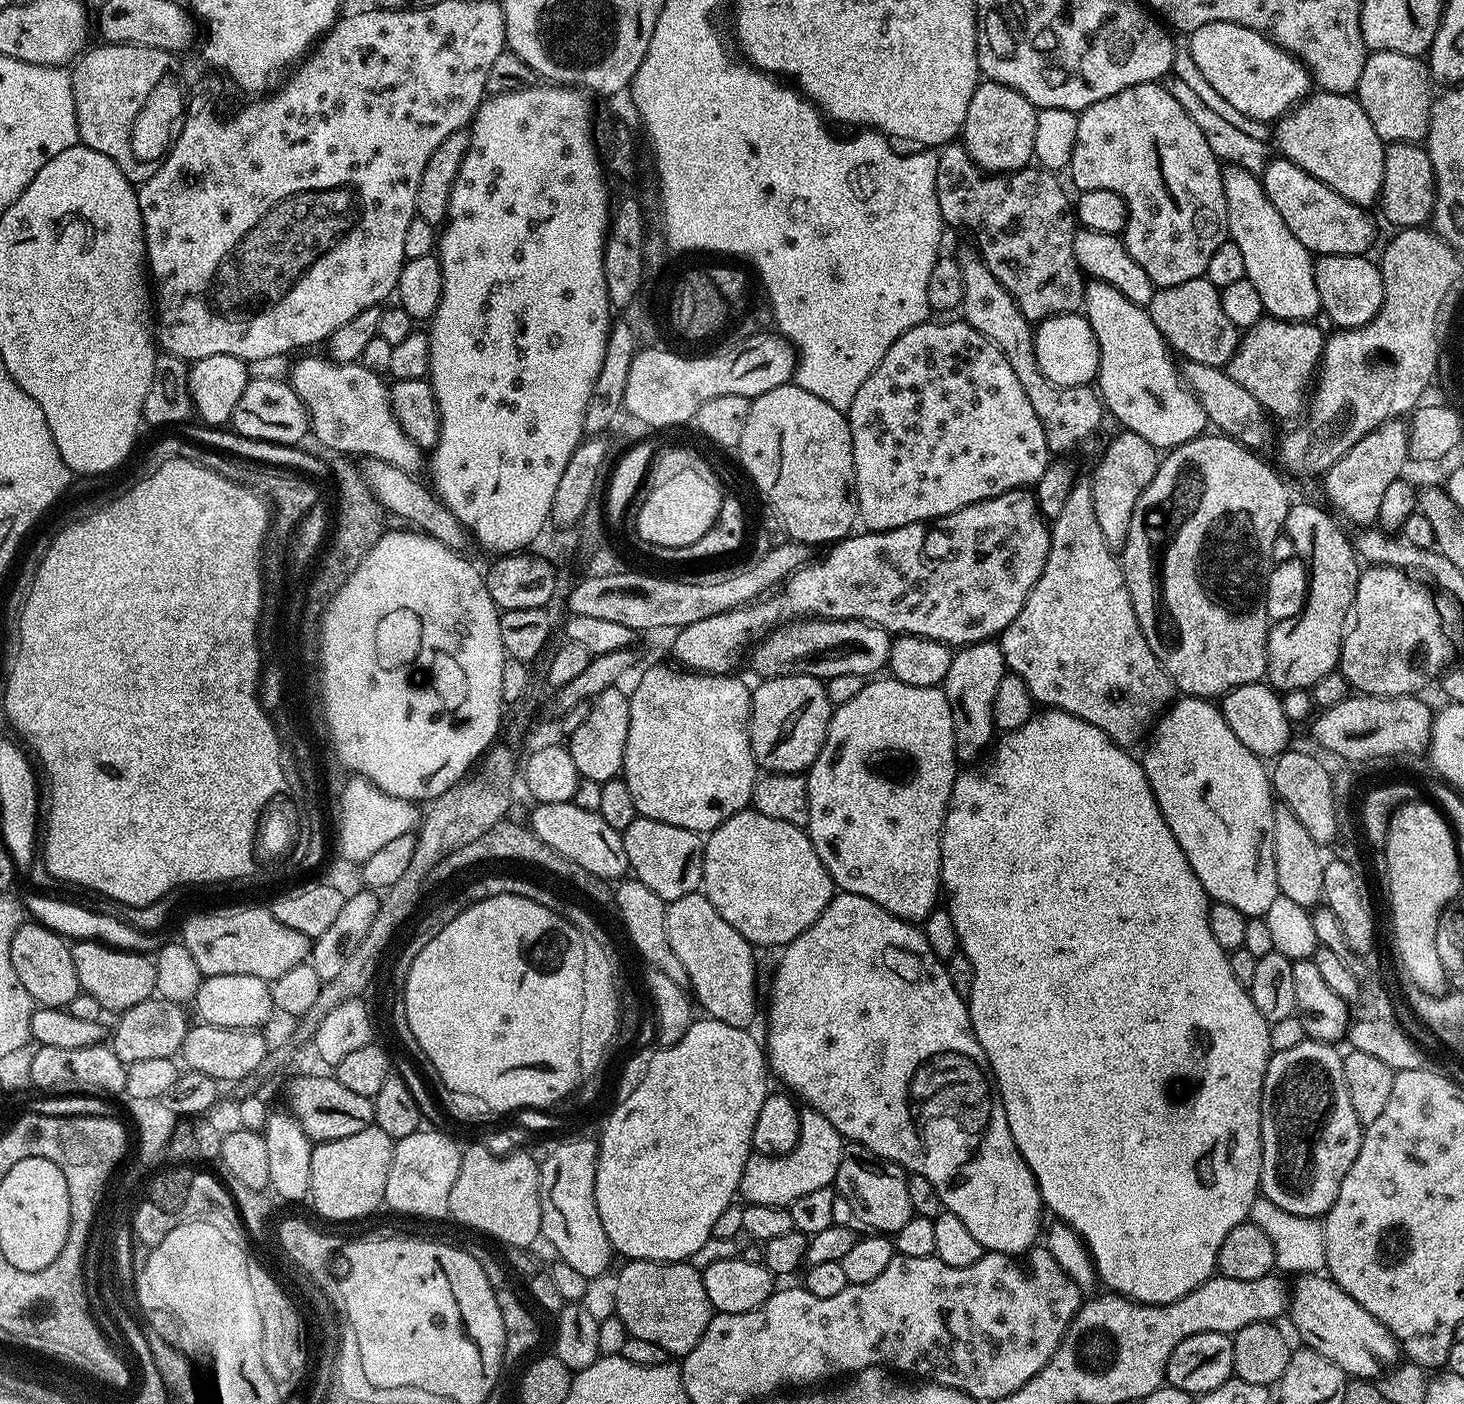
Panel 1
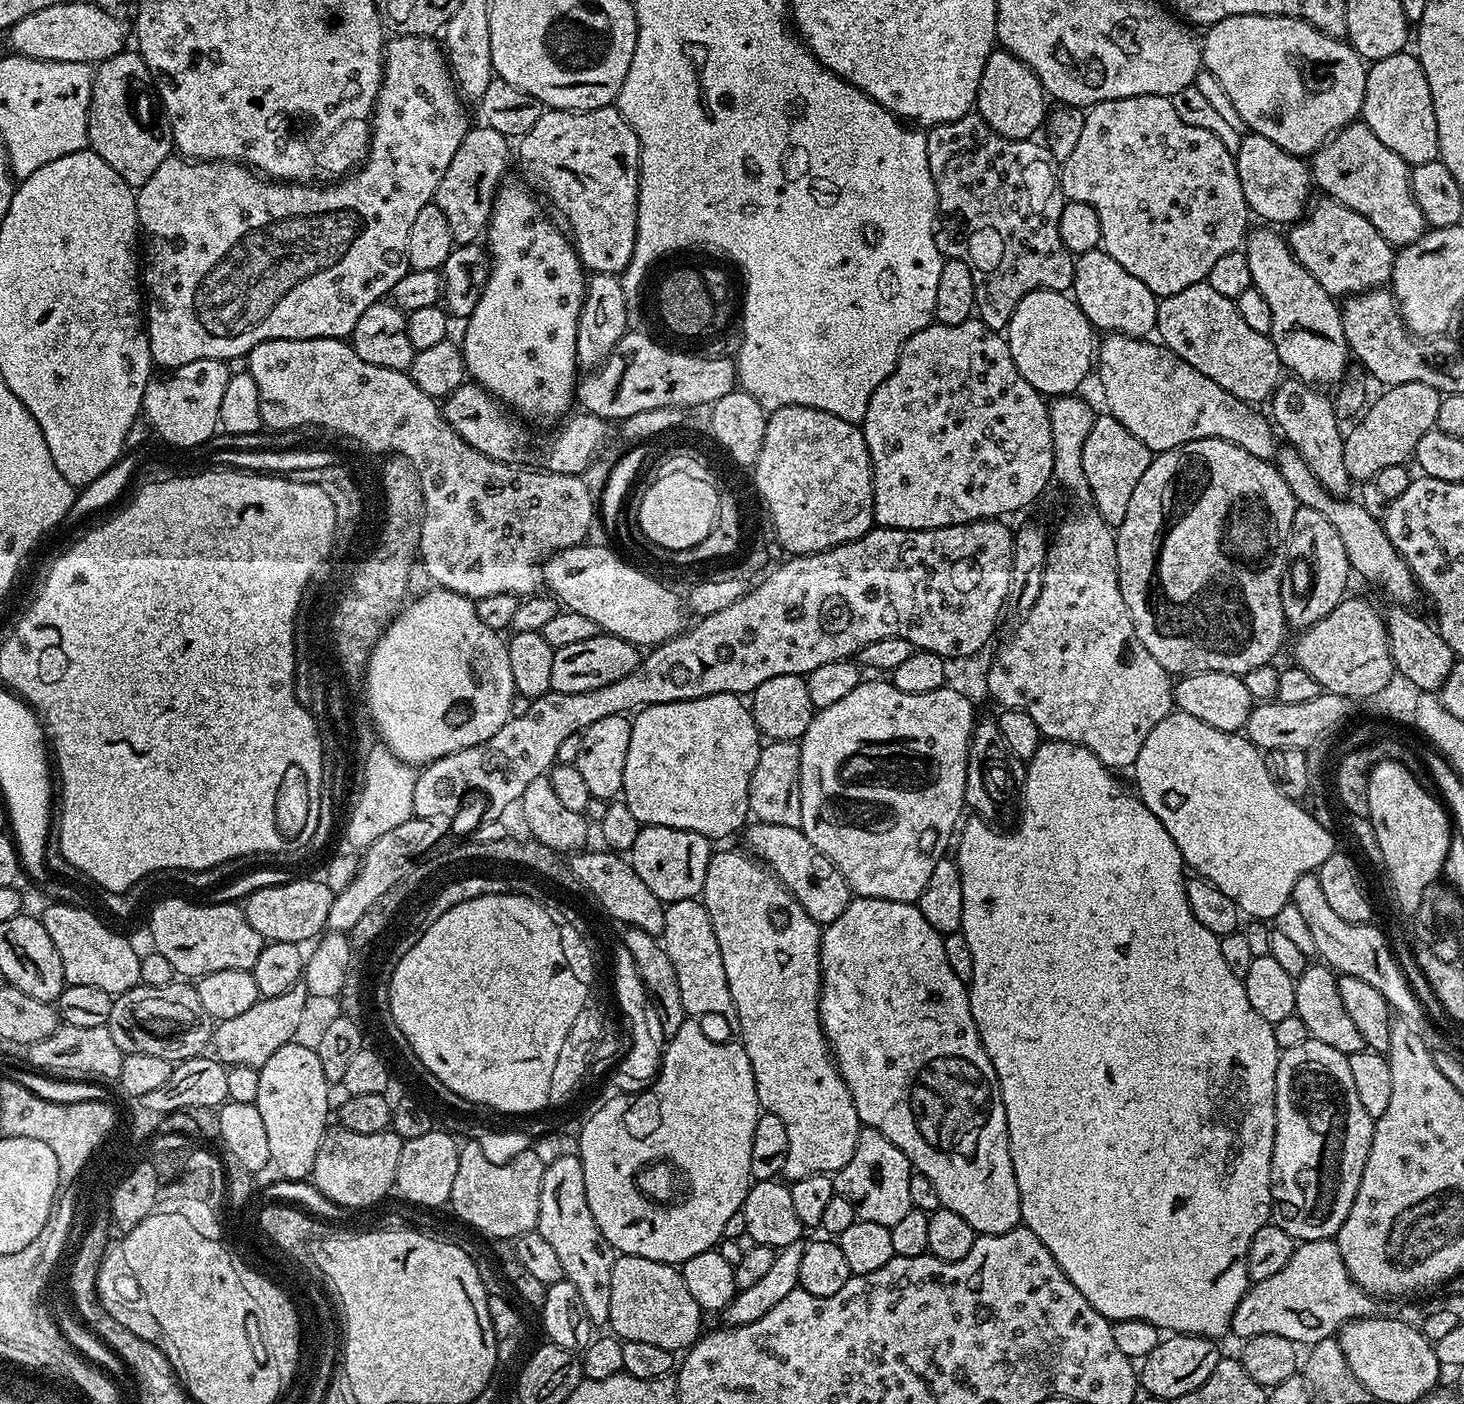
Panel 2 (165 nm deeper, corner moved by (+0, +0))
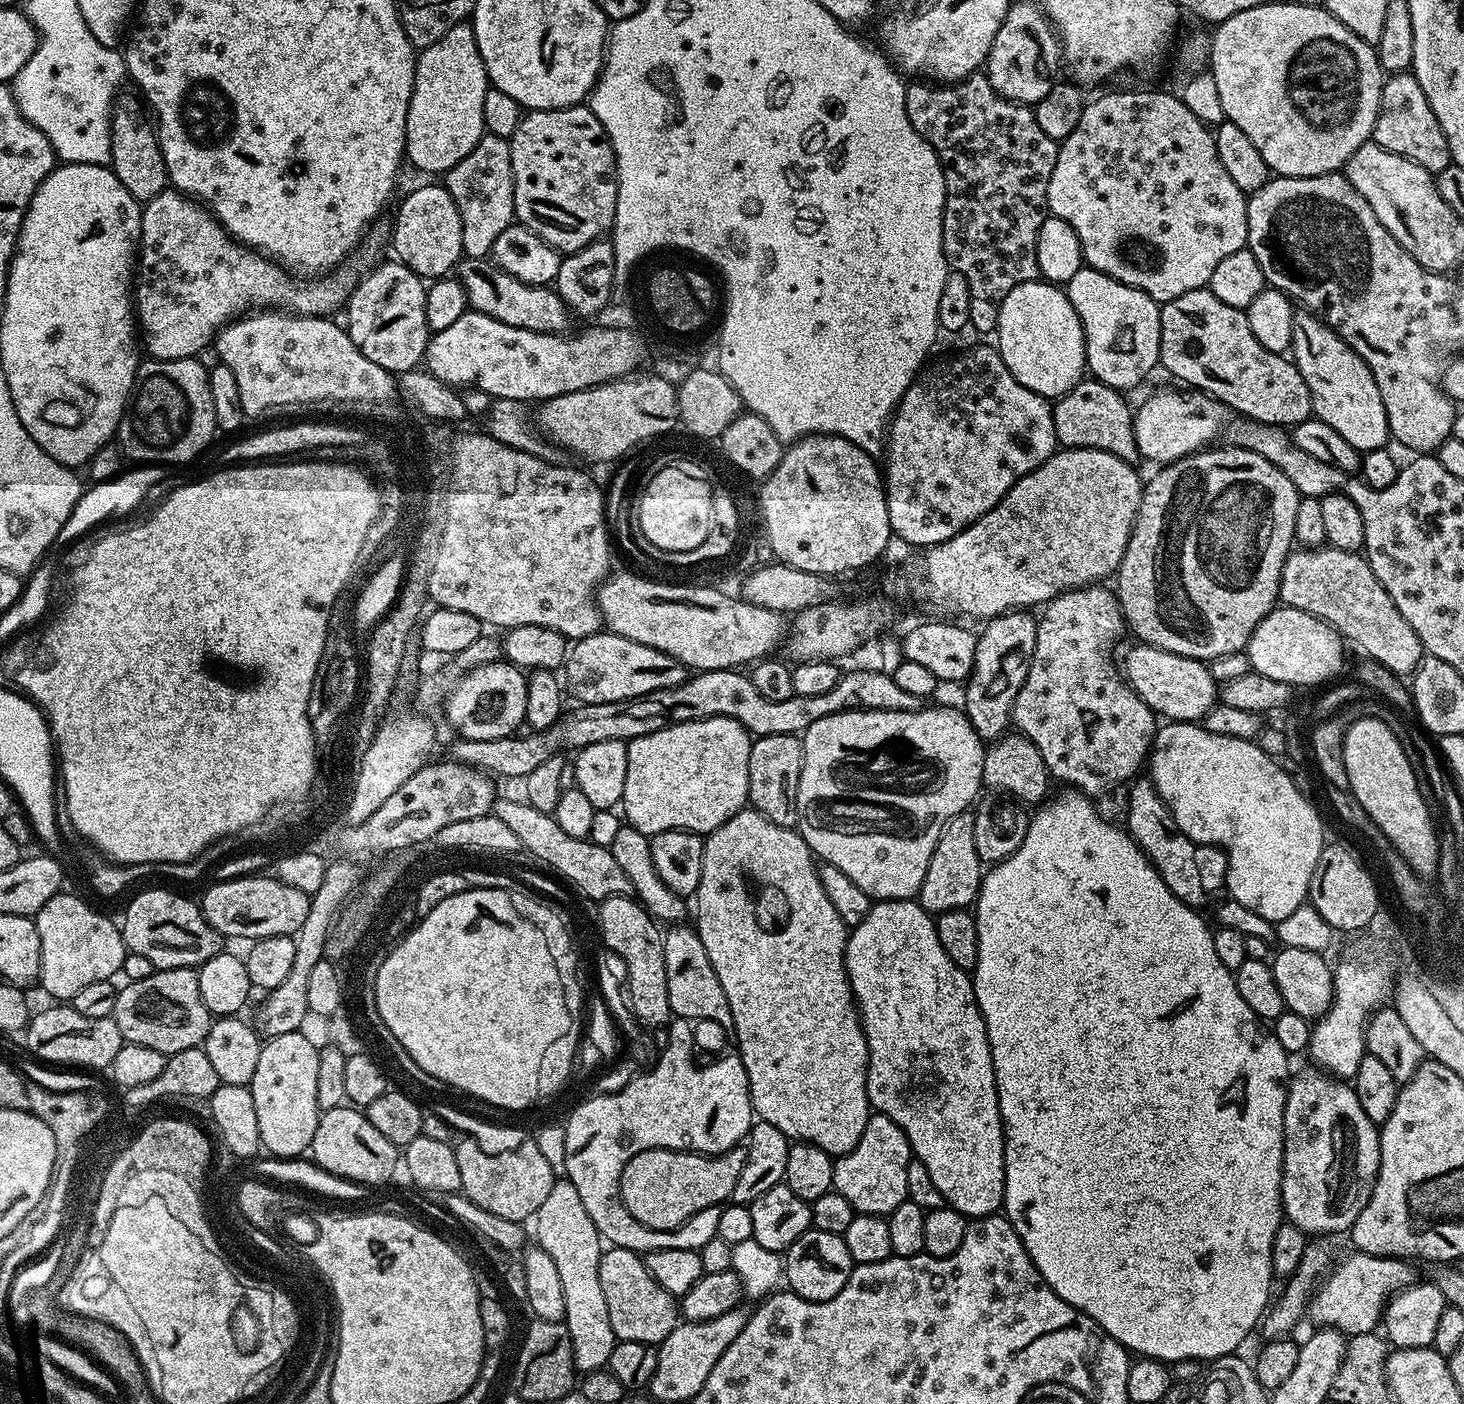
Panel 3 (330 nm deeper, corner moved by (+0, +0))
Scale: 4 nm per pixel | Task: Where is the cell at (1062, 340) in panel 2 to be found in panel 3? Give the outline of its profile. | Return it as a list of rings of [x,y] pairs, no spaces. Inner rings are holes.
[[[1043,279],[1014,286],[1000,304],[994,339],[1010,374],[1014,374],[1026,390],[1034,390],[1034,394],[1059,398],[1085,379],[1086,350],[1082,322],[1063,287]]]

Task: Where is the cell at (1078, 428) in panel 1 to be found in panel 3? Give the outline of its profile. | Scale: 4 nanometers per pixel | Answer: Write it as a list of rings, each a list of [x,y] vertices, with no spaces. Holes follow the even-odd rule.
[[[1089,586],[1087,588],[1076,588],[1073,592],[1064,592],[1060,596],[1049,600],[1043,605],[1042,611],[1039,613],[1038,623],[1036,625],[1036,641],[1034,642],[1034,658],[1030,662],[1030,670],[1026,674],[1026,682],[1022,682],[1022,690],[1018,690],[1018,698],[1014,698],[1014,706],[1012,707],[1011,723],[1014,725],[1015,731],[1026,737],[1038,750],[1038,754],[1046,762],[1049,773],[1053,777],[1056,776],[1062,783],[1068,784],[1073,789],[1079,790],[1083,795],[1089,798],[1097,798],[1103,794],[1107,788],[1112,788],[1115,784],[1120,784],[1123,780],[1131,781],[1137,775],[1136,771],[1140,767],[1145,767],[1146,761],[1149,759],[1152,742],[1158,731],[1157,713],[1152,711],[1151,706],[1132,689],[1132,685],[1125,682],[1116,673],[1116,668],[1112,665],[1112,647],[1116,644],[1116,639],[1120,636],[1120,631],[1125,631],[1126,621],[1124,613],[1120,610],[1120,602],[1116,598],[1116,593],[1108,586]]]

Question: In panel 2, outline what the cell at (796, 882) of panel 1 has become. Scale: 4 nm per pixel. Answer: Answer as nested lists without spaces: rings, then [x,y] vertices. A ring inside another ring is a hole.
[[[759,822],[749,823],[747,827],[743,829],[744,840],[748,843],[747,851],[783,882],[784,887],[800,903],[802,910],[806,910],[806,914],[810,914],[816,924],[823,926],[834,922],[834,918],[846,910],[850,899],[848,881],[836,869],[836,865],[816,849],[814,842],[806,838],[804,832],[794,826]]]

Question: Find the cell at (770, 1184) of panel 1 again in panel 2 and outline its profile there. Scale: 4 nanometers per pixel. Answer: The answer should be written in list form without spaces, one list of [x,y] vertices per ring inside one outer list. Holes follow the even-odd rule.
[[[720,850],[713,851],[710,862],[708,863],[708,869],[706,870],[706,882],[704,883],[704,891],[702,893],[702,903],[704,908],[710,914],[710,926],[714,926],[714,938],[718,938],[718,950],[722,950],[722,966],[726,969],[726,982],[730,986],[730,998],[734,1002],[736,1007],[736,1024],[738,1025],[738,1040],[739,1043],[744,1045],[746,1050],[746,1058],[750,1058],[750,1066],[754,1070],[754,1086],[758,1090],[758,1102],[760,1103],[763,1111],[774,1114],[779,1120],[782,1121],[782,1126],[786,1126],[786,1142],[788,1143],[788,1149],[786,1150],[786,1166],[782,1173],[785,1181],[791,1182],[793,1180],[801,1180],[802,1178],[810,1178],[810,1174],[826,1174],[832,1176],[838,1170],[842,1170],[842,1166],[846,1166],[846,1162],[850,1162],[851,1156],[854,1154],[854,1150],[858,1146],[858,1138],[860,1137],[861,1122],[858,1118],[858,1110],[854,1110],[854,1100],[850,1098],[850,1092],[846,1090],[846,1082],[842,1078],[840,1069],[836,1067],[836,1061],[832,1055],[832,1049],[828,1046],[828,1040],[824,1037],[824,1027],[820,1024],[820,933],[822,931],[821,925],[814,922],[814,918],[810,918],[810,914],[806,914],[806,910],[802,910],[800,903],[793,898],[791,892],[784,887],[778,877],[771,870],[765,868],[759,860],[753,858],[747,851],[741,850],[741,852],[720,852]]]

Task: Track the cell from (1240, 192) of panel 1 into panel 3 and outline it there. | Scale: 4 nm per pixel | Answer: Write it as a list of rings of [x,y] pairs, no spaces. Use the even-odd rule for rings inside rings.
[[[1312,314],[1296,316],[1296,325],[1292,331],[1292,346],[1290,349],[1291,359],[1294,361],[1297,370],[1302,374],[1306,386],[1312,395],[1311,408],[1313,413],[1328,428],[1333,428],[1346,443],[1352,448],[1357,448],[1360,454],[1372,452],[1375,448],[1385,447],[1389,443],[1390,433],[1388,431],[1388,415],[1386,406],[1382,402],[1382,394],[1376,385],[1376,379],[1368,369],[1364,359],[1353,352],[1323,319]]]

